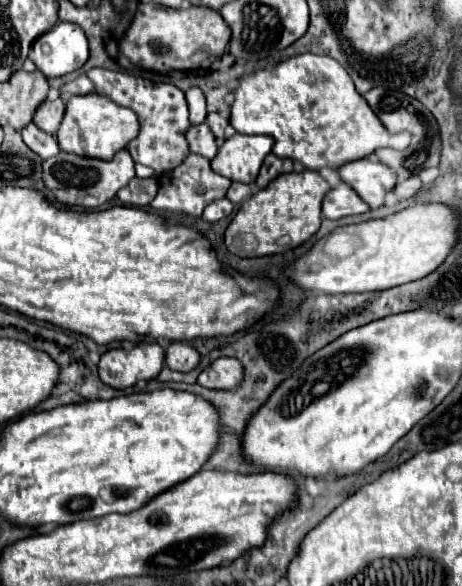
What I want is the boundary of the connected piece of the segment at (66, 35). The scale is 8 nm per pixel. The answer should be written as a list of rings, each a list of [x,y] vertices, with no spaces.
[[[58,22],[32,44],[28,58],[46,78],[58,78],[84,66],[88,60],[88,40],[78,24]]]

